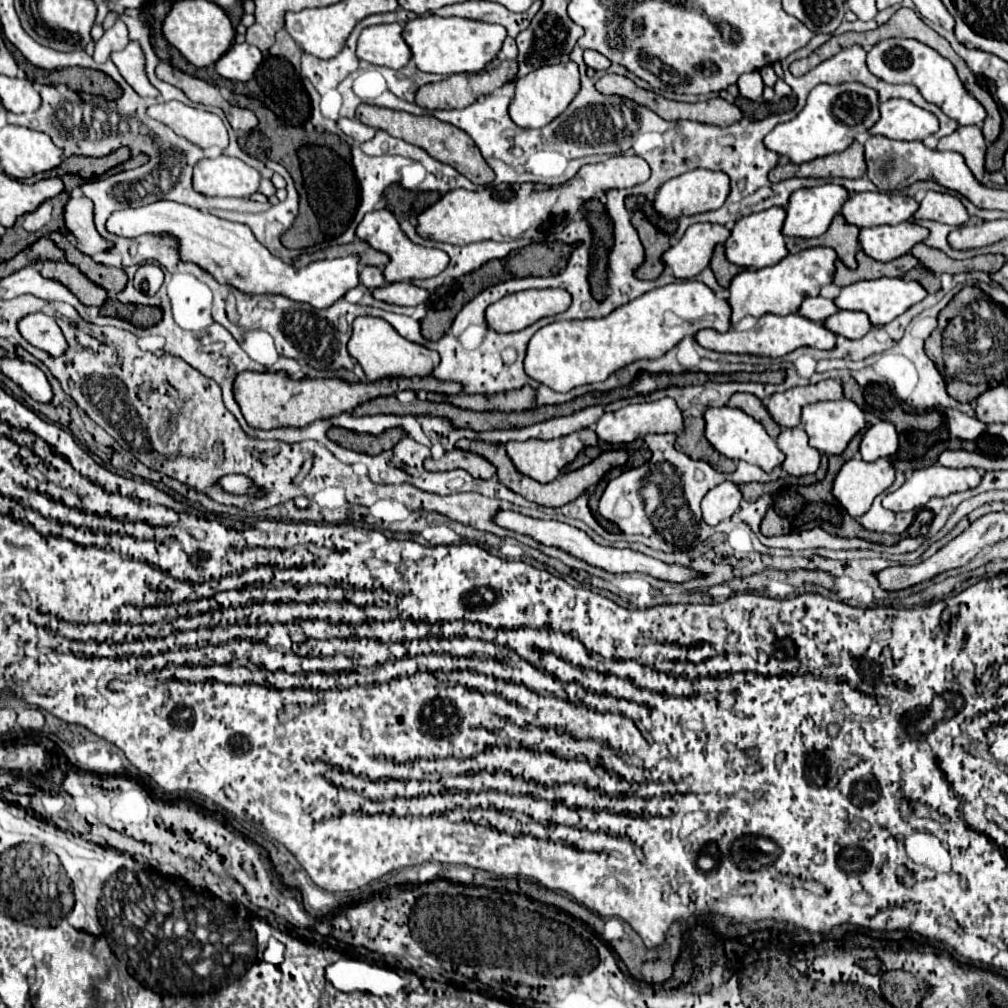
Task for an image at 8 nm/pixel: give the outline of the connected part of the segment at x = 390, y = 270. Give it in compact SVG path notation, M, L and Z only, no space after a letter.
M388 209L368 213L368 215L362 219L362 223L358 225L356 235L358 235L360 239L368 241L374 249L384 251L384 253L390 255L390 263L384 267L384 277L386 277L388 283L394 283L394 281L412 281L412 279L428 279L428 277L440 275L440 273L448 267L448 261L450 261L448 253L444 253L442 249L414 245L414 243L404 235L404 231L400 229L400 223L398 223L396 215L390 213Z

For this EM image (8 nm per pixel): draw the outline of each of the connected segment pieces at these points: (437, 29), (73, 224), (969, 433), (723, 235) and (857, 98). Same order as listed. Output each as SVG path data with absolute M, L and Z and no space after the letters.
M428 15L412 19L404 25L404 41L412 49L412 61L420 71L426 73L478 73L482 71L502 49L506 39L506 29L496 23L462 19L462 17L440 17Z
M70 197L64 207L64 221L70 233L80 241L86 255L108 251L114 243L100 237L94 225L94 203L88 197Z
M940 409L940 411L946 417L950 433L956 435L958 439L972 441L986 431L986 423L978 421L976 417L968 417L966 413L960 413L960 411L954 411L954 409Z
M696 223L686 229L684 237L664 253L664 263L678 279L696 277L708 267L714 247L730 237L730 229L718 223Z
M858 81L838 85L820 83L810 91L806 107L792 121L776 125L766 135L764 143L770 147L770 151L778 151L792 163L806 163L816 157L840 153L854 143L856 133L868 131L880 119L878 105L878 91Z

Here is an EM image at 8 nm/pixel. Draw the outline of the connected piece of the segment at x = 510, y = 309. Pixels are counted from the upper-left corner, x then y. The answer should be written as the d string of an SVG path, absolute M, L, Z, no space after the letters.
M528 289L506 295L486 311L488 327L498 333L514 333L530 327L542 317L562 313L570 307L572 297L566 289Z

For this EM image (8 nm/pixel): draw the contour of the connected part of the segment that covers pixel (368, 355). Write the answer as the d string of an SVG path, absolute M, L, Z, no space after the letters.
M370 315L354 319L348 351L362 365L368 381L382 379L382 375L430 375L440 363L436 351L404 339L388 321Z

